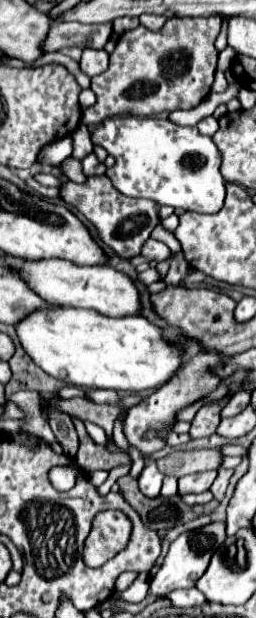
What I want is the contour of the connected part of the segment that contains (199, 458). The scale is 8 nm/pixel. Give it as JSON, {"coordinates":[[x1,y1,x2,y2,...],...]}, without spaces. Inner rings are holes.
{"coordinates":[[177,450,171,452,165,458,157,460,157,468,161,468,163,474,167,476,187,476,193,472,205,472,205,470,217,470,221,464,221,452,215,450]]}

